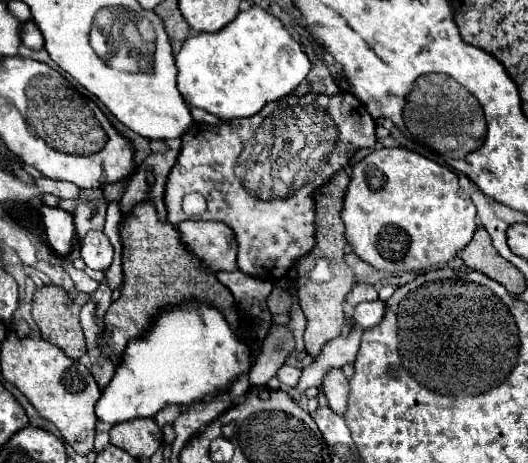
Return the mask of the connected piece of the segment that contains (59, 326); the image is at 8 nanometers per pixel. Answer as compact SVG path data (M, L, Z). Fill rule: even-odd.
M44 286L40 290L36 290L34 294L34 302L32 302L32 316L42 332L42 338L60 346L64 352L68 352L70 358L80 358L86 354L86 342L84 342L84 334L82 334L82 328L80 328L80 308L84 304L84 294L80 296L70 296L64 288L60 286Z

